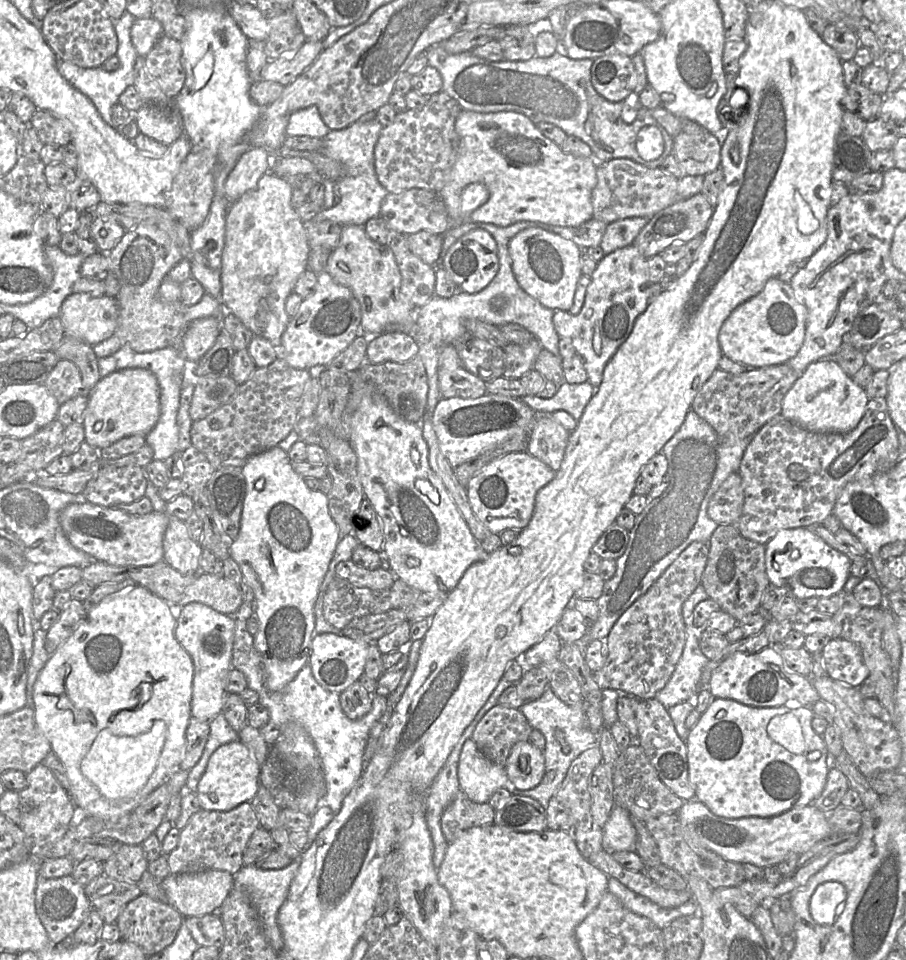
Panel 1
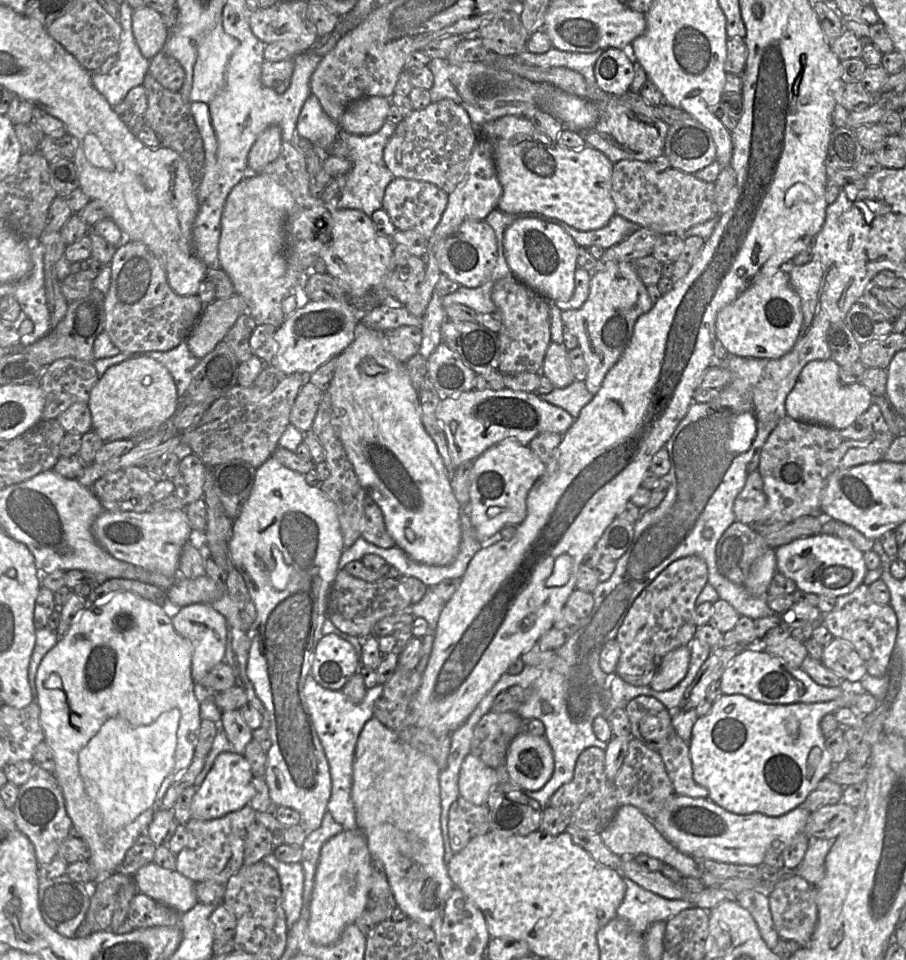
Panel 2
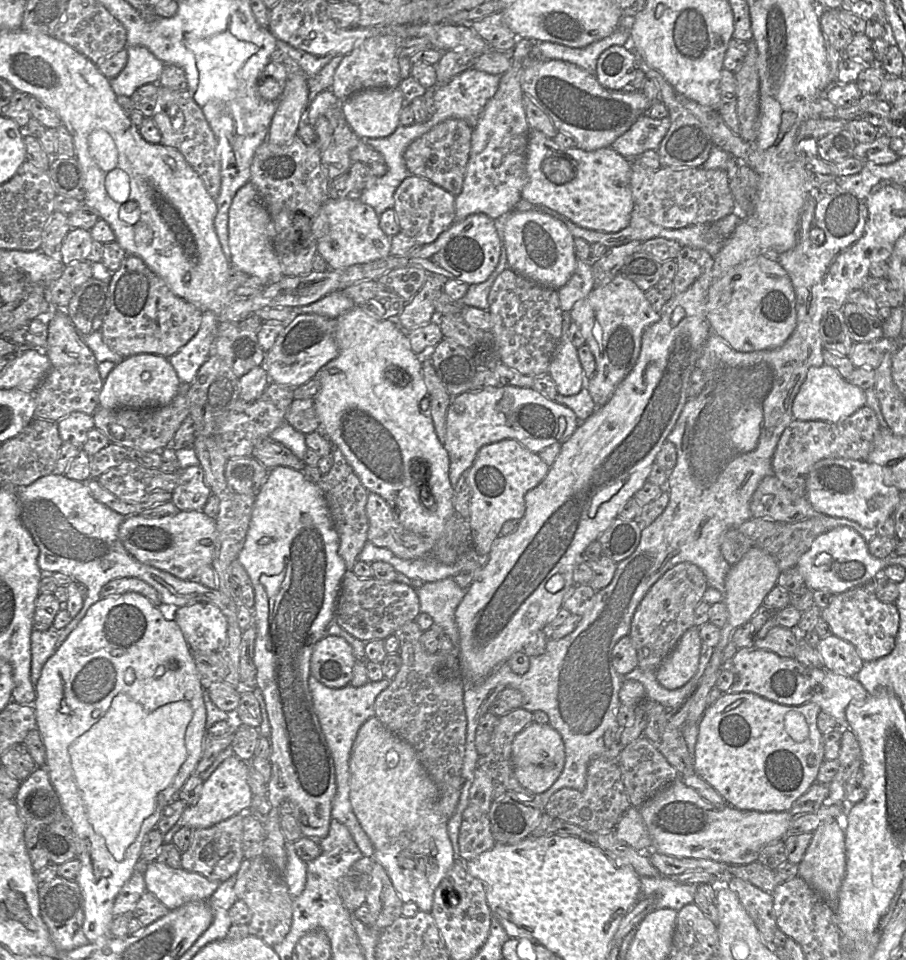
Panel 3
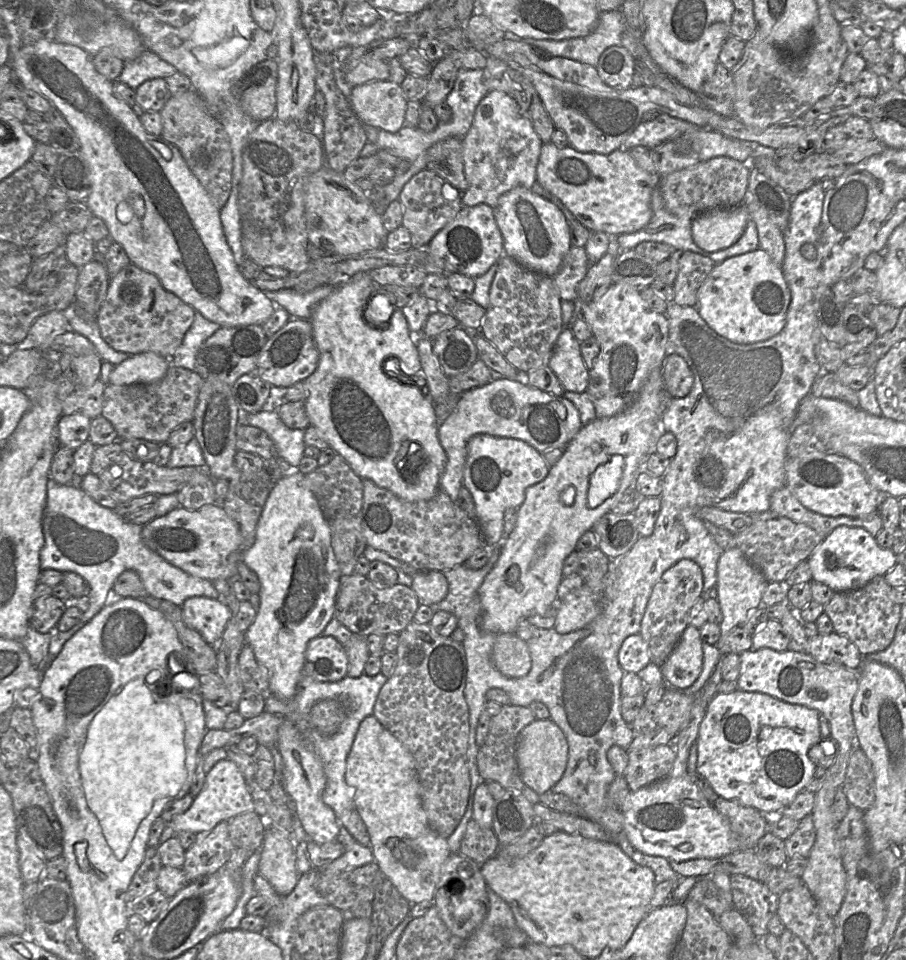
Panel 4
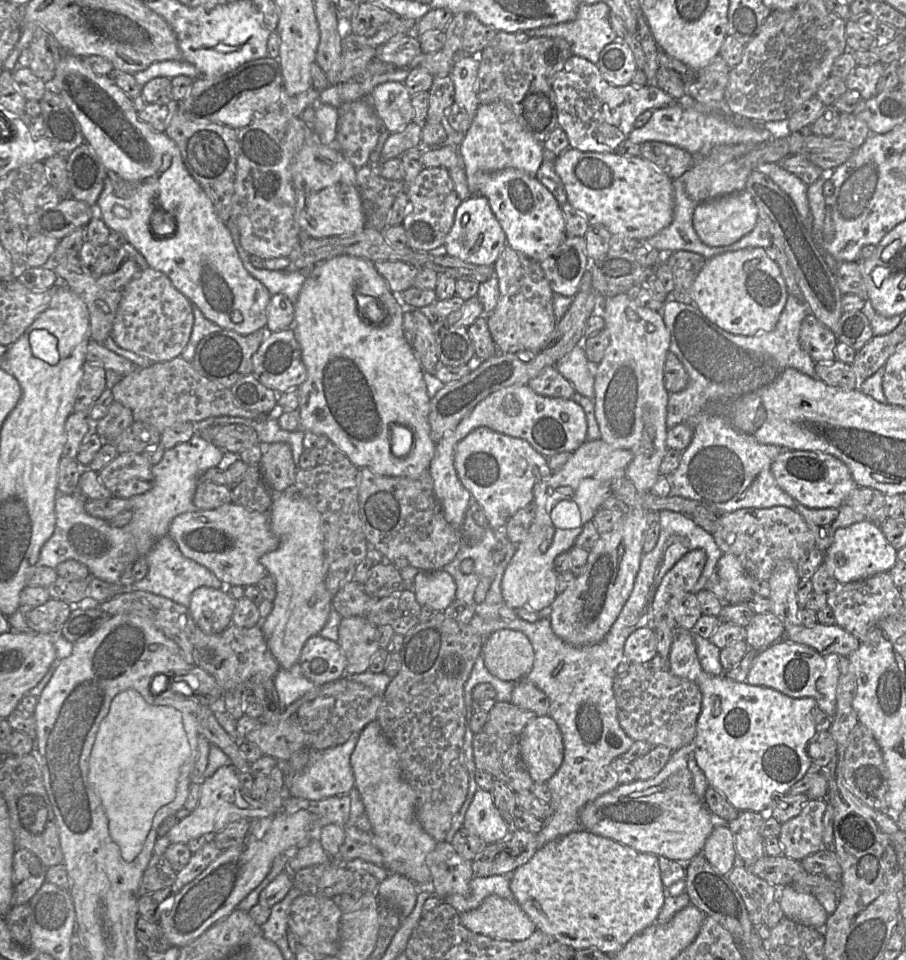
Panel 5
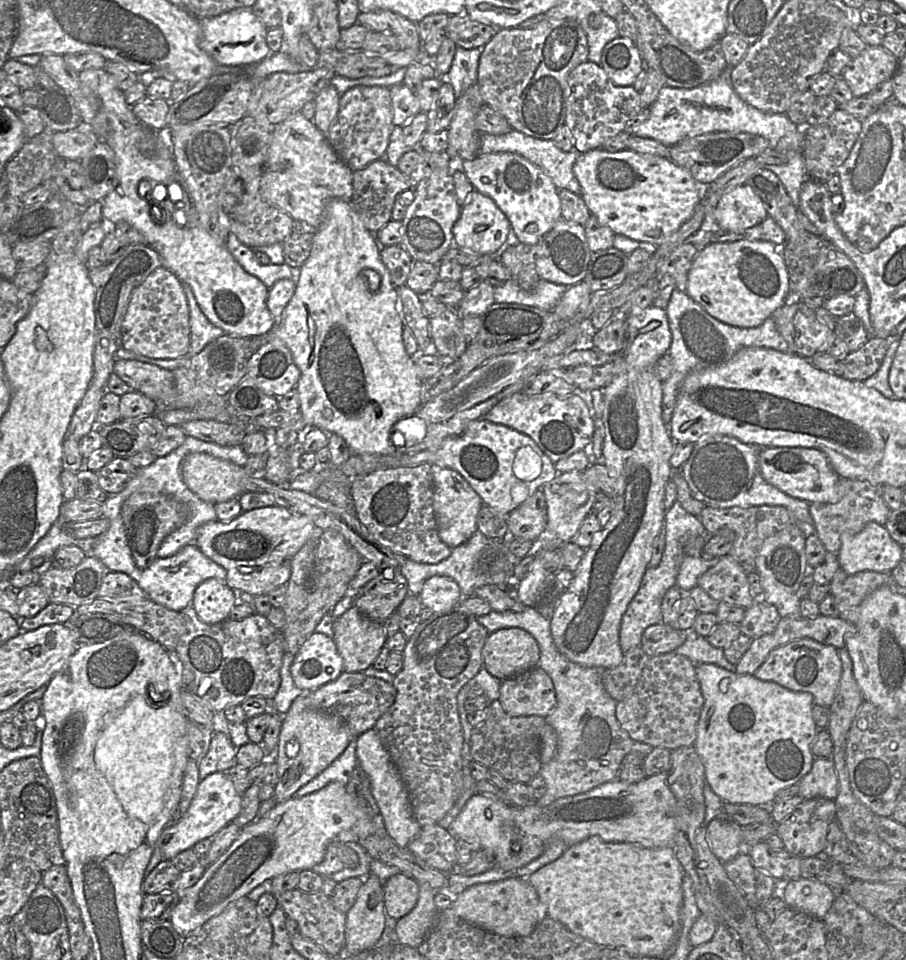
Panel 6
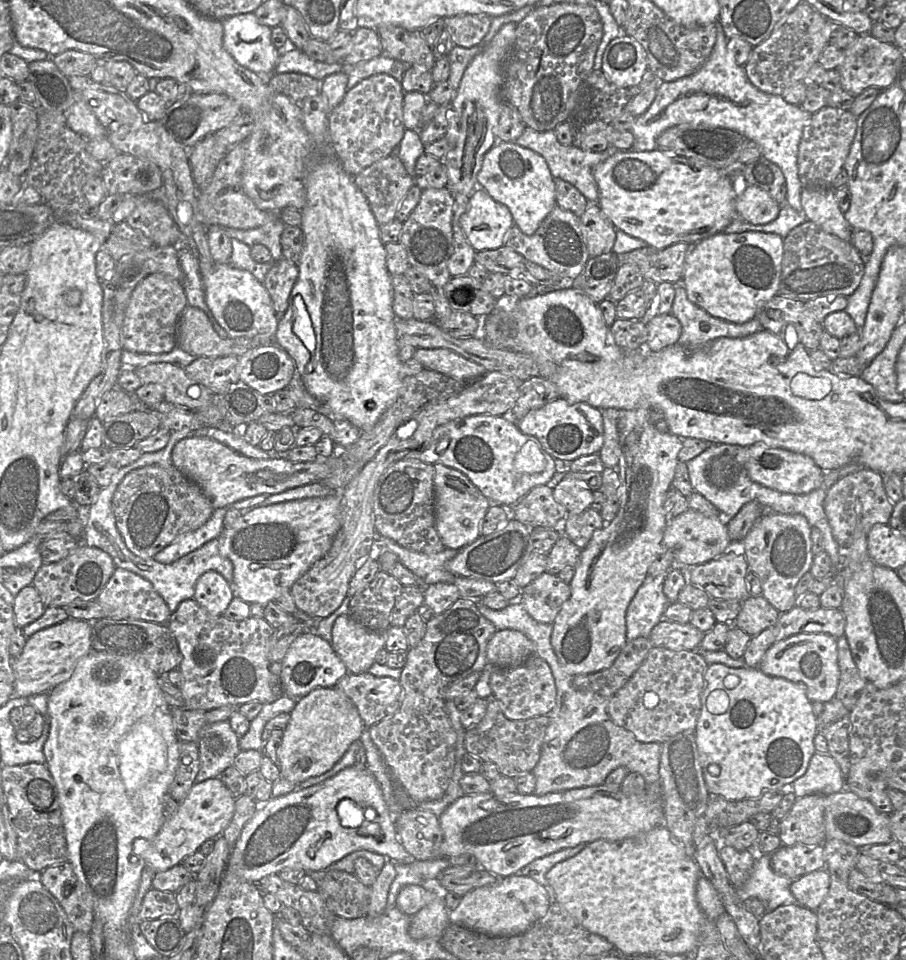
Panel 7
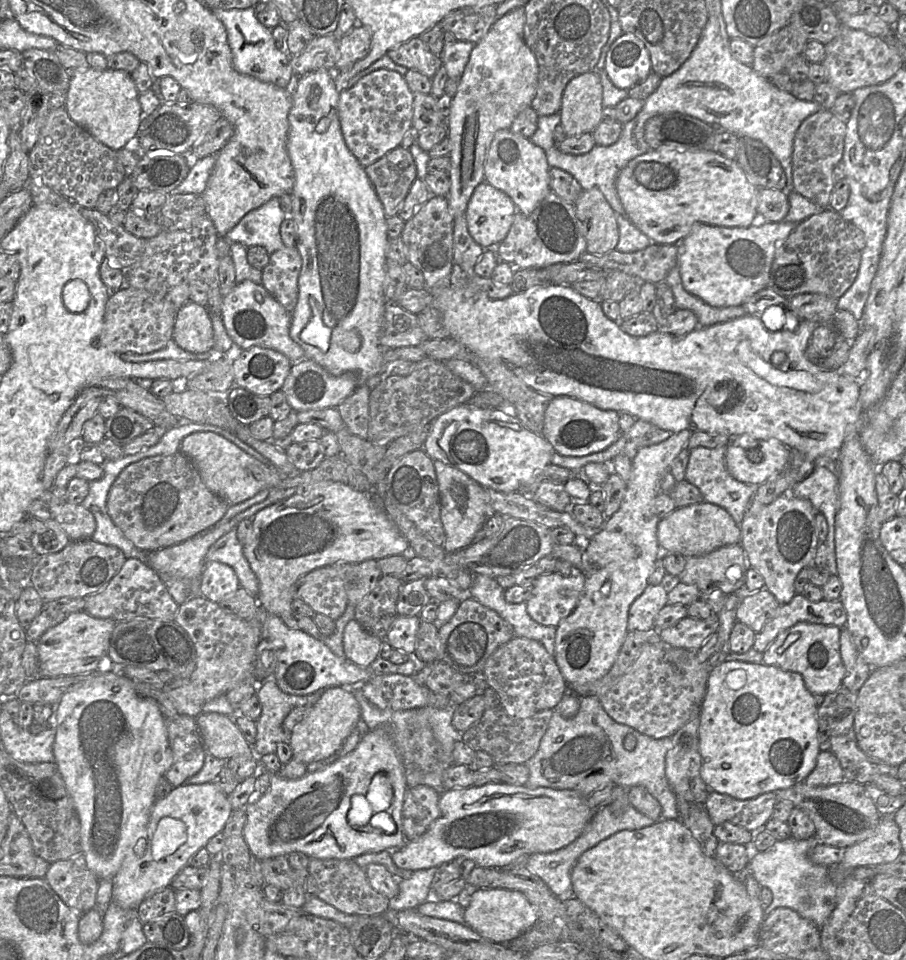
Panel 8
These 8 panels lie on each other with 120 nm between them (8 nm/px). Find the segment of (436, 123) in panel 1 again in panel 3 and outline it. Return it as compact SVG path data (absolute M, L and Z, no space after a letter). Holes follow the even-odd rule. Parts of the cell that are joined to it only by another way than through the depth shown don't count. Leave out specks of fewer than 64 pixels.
M450 118L413 141L404 153L404 161L411 175L419 176L445 189L455 197L463 188L470 157L473 129L463 120Z

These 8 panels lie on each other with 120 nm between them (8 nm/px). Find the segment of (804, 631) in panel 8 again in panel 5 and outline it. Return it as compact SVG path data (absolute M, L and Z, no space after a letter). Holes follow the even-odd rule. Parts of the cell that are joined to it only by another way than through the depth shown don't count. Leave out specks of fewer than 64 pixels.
M780 640L755 656L746 683L775 689L792 698L812 697L831 719L836 713L840 655L822 655L811 647Z

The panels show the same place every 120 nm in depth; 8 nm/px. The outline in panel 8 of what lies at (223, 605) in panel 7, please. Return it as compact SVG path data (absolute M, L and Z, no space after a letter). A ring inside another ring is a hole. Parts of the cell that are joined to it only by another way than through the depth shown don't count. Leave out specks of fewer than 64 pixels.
M209 562L203 569L197 595L219 604L234 594L239 587L238 577L230 566Z

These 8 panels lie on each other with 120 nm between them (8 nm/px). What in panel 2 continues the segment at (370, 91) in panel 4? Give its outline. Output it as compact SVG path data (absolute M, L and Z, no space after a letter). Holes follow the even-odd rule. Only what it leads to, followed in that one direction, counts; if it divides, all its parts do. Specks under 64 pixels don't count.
M369 97L356 101L342 115L340 128L349 134L374 134L386 122L391 104L390 98L384 97Z

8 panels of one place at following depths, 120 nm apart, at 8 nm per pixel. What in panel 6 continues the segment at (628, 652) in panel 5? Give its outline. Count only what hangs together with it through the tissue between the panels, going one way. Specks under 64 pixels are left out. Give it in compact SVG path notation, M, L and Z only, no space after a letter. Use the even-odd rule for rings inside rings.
M654 624L645 629L640 647L649 657L674 652L686 640L687 632L666 625Z

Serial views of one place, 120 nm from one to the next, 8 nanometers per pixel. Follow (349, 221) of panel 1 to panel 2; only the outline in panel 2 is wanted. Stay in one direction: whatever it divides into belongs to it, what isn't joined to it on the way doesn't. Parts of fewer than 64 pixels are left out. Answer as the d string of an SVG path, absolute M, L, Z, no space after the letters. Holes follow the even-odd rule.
M386 121L378 132L371 135L349 134L341 129L339 138L344 140L349 147L352 169L346 175L345 187L340 199L333 203L333 209L356 209L369 217L375 211L382 209L386 188L395 179L383 159L384 148L395 128L395 124Z

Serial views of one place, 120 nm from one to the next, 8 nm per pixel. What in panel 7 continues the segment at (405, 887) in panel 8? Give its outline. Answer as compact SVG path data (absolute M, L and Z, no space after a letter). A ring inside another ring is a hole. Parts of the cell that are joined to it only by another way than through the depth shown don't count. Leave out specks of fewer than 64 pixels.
M449 858L426 861L413 861L409 864L394 863L396 876L388 890L386 908L396 907L399 891L406 885L421 885L423 882L438 879L444 869L451 864Z

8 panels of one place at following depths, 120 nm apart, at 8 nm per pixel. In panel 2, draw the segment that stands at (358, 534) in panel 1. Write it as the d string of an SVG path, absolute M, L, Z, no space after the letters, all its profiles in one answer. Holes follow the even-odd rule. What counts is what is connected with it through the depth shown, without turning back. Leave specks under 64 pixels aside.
M366 496L364 501L364 517L365 527L362 531L362 538L384 549L396 546L386 529L381 508L369 496Z

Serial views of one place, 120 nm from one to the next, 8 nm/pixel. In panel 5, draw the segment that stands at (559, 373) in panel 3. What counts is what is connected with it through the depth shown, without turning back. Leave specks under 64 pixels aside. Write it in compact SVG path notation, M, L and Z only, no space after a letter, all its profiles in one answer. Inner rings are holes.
M576 345L555 364L556 369L573 385L575 391L593 400L594 367L588 361L582 345Z

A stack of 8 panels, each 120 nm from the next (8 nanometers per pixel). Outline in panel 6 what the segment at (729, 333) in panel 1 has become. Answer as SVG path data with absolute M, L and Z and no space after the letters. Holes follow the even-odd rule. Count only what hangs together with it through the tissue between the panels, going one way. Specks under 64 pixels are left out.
M768 241L716 242L698 251L688 272L686 293L706 312L731 326L761 325L789 300L789 275L782 253Z

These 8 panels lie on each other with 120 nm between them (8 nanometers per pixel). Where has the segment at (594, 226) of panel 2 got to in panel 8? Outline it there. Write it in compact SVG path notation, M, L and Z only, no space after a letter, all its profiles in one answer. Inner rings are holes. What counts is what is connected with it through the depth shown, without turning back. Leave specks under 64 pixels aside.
M650 150L633 158L620 171L616 188L626 216L654 242L652 244L679 244L694 223L747 228L758 216L758 188L748 181L736 160L715 151Z

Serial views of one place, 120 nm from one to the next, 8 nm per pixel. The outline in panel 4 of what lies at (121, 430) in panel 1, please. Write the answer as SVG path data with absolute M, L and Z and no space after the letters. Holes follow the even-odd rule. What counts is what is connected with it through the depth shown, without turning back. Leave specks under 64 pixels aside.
M153 352L135 354L114 366L109 375L113 385L151 384L167 373L170 360Z

